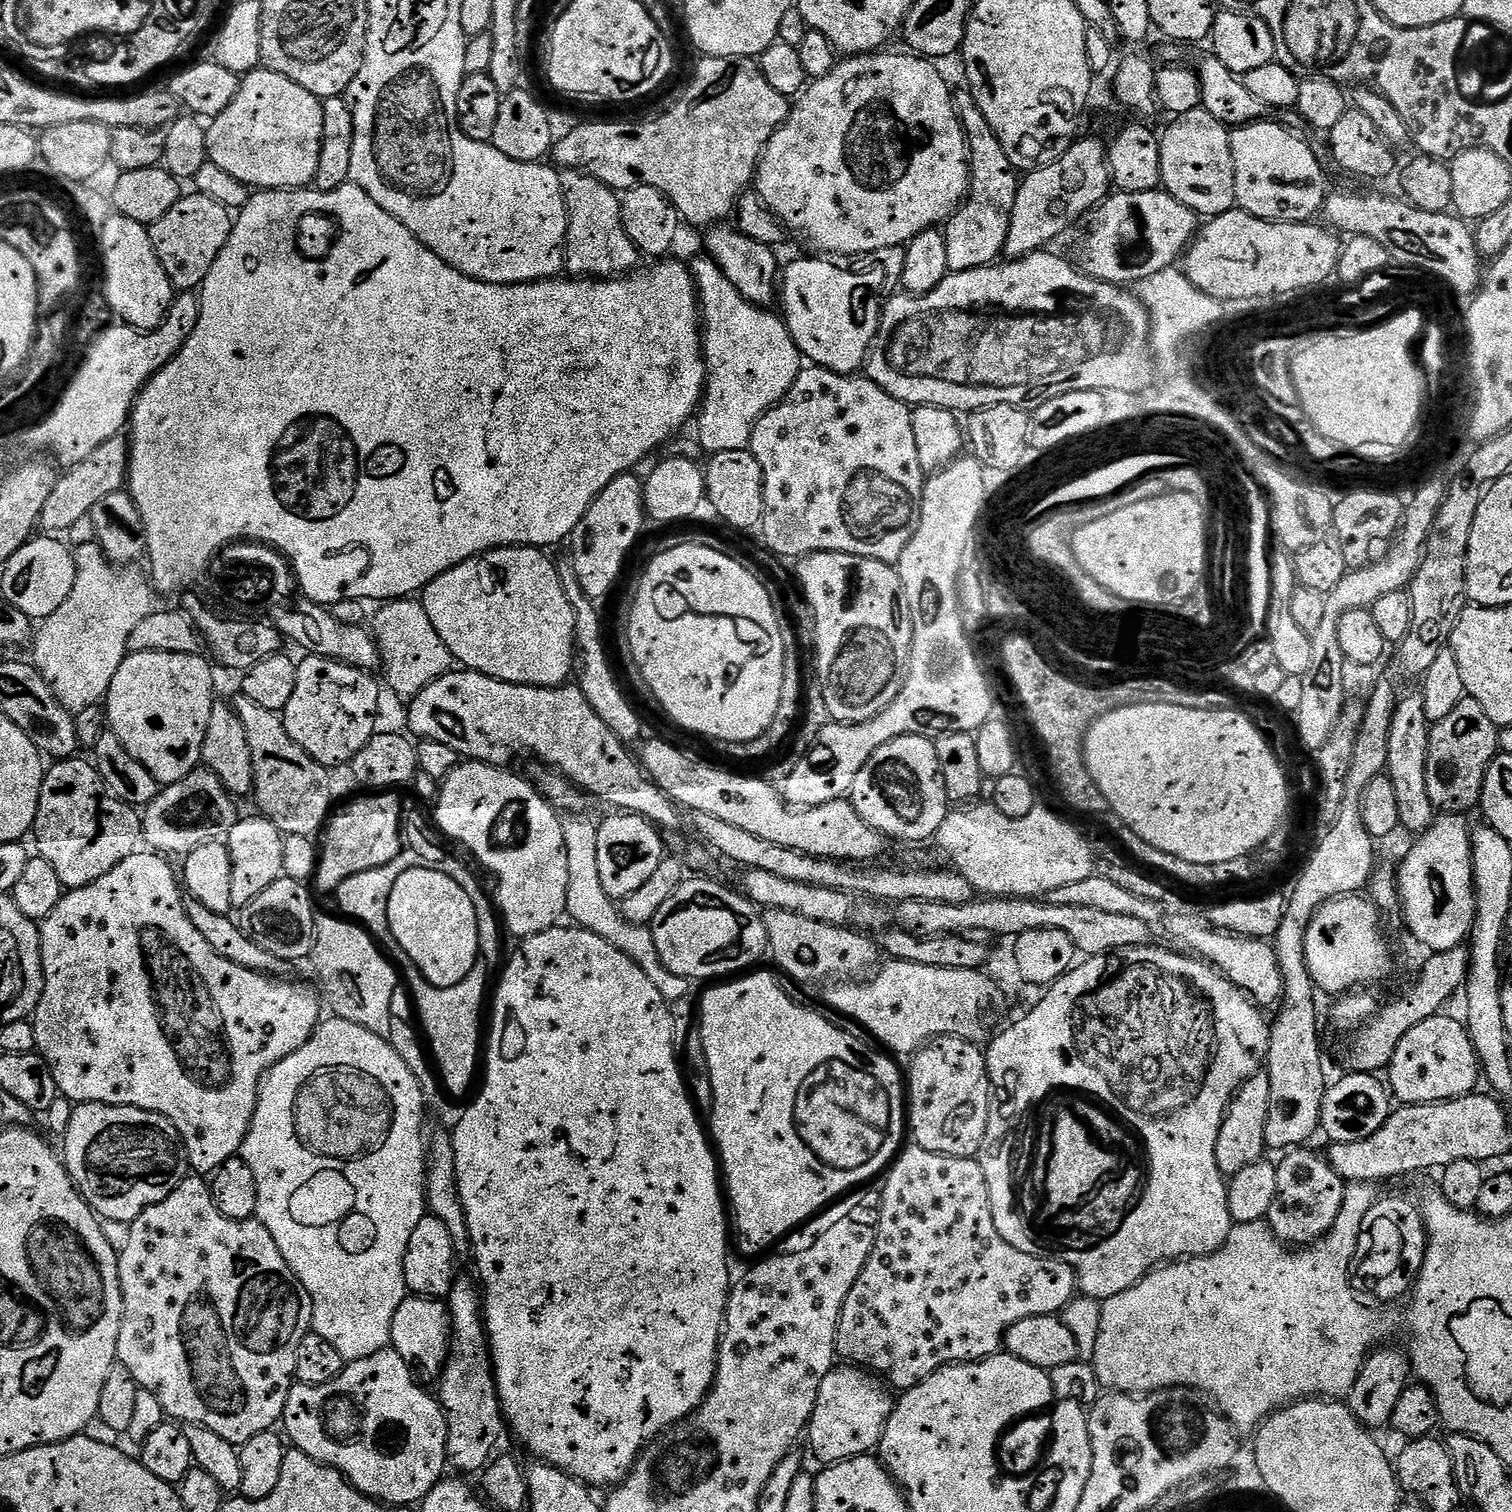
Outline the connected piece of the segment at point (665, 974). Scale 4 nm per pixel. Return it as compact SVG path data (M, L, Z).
M568 814L560 822L566 846L566 866L570 870L570 882L566 886L566 906L572 910L576 908L576 904L584 904L583 923L593 932L606 934L606 939L639 966L642 974L650 978L650 982L654 982L658 994L662 994L669 1005L676 1006L679 1000L687 998L690 982L685 976L666 970L662 958L658 958L658 946L654 946L651 927L629 924L621 916L619 907L608 899L606 890L602 890L602 878L598 878L598 827L586 817L584 814Z

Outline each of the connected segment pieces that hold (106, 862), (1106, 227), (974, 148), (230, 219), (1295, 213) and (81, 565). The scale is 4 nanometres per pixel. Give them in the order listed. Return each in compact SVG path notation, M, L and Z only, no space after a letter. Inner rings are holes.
M80 759L53 763L53 768L51 765L45 771L34 825L39 859L54 866L68 890L84 888L98 882L102 874L110 874L118 862L137 851L142 840L142 820L137 809L111 796L95 767L87 759Z
M1160 188L1141 192L1113 191L1104 197L1104 203L1095 209L1091 220L1092 225L1080 244L1078 267L1085 276L1117 286L1136 286L1140 280L1173 267L1188 251L1188 245L1195 240L1198 231L1196 212L1190 210L1190 206L1182 206L1178 198Z
M957 91L956 112L968 140L968 195L963 204L948 217L942 231L946 238L946 262L949 273L965 272L975 268L987 268L1001 259L1006 246L1006 234L1010 230L1010 214L1014 210L1014 198L1020 189L1018 169L1006 158L994 126L986 122L986 114L978 110L978 102L971 91Z
M181 195L180 201L148 228L154 250L177 293L191 292L203 285L206 274L210 274L210 266L214 266L234 227L234 216L229 209L214 202L214 198L191 195Z
M1265 118L1257 120L1254 124L1246 124L1239 128L1231 129L1232 137L1232 157L1234 158L1234 190L1236 191L1236 207L1243 208L1254 218L1262 218L1263 220L1278 220L1281 224L1302 224L1313 219L1312 216L1321 211L1324 207L1326 199L1326 191L1324 192L1324 168L1320 165L1320 160L1316 157L1316 152L1303 139L1303 135L1297 134L1291 128L1285 128L1283 123L1276 122L1271 124L1271 119Z
M95 542L75 545L72 557L76 567L74 590L70 590L66 602L39 625L30 660L61 706L75 714L100 704L107 697L118 666L122 666L124 657L129 655L131 631L142 618L150 618L150 614L157 611L158 596L145 573L143 576L136 566L121 570L111 564Z

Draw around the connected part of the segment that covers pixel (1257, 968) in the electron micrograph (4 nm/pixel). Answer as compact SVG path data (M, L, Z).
M1174 914L1167 918L1166 928L1170 935L1190 947L1187 949L1197 957L1221 971L1237 988L1243 989L1259 1007L1277 1007L1283 999L1284 979L1278 966L1275 947L1269 941L1235 936L1200 920L1190 914Z

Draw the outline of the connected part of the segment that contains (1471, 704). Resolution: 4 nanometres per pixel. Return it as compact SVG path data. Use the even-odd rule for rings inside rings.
M1465 698L1442 722L1431 725L1431 730L1426 754L1426 790L1433 809L1444 814L1467 813L1467 808L1475 809L1479 805L1488 767L1498 755L1496 723L1476 700Z

